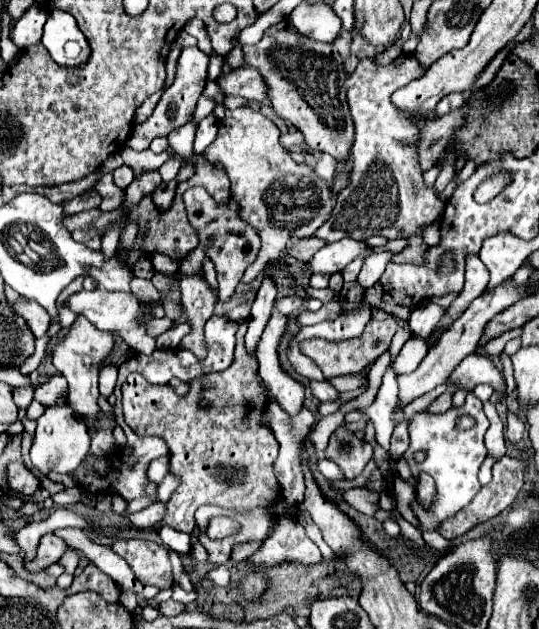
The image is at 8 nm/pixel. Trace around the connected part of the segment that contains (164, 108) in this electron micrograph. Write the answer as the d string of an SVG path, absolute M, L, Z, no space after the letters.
M183 48L179 62L177 62L177 76L173 86L169 86L159 104L155 106L153 114L143 122L143 124L135 124L131 130L131 138L127 140L127 146L133 150L147 150L151 140L157 136L169 136L173 130L181 128L183 124L187 124L193 118L193 110L197 106L197 98L205 88L207 82L207 68L209 68L209 58L199 50L199 48Z

